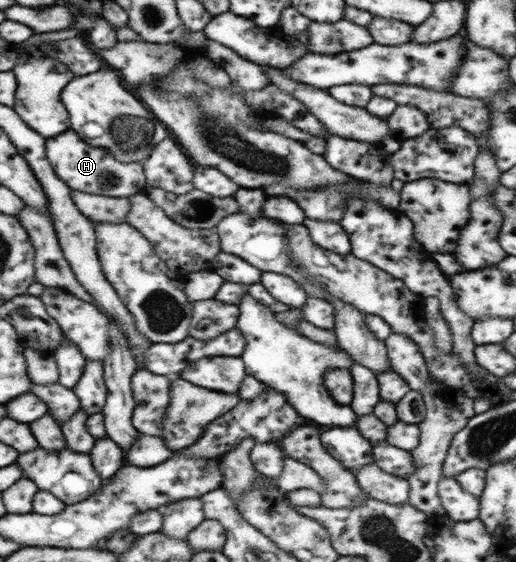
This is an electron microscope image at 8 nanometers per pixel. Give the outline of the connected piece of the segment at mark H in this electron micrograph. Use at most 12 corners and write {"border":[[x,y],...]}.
{"border":[[74,130],[45,141],[70,189],[129,198],[147,183],[141,162],[88,145]]}

